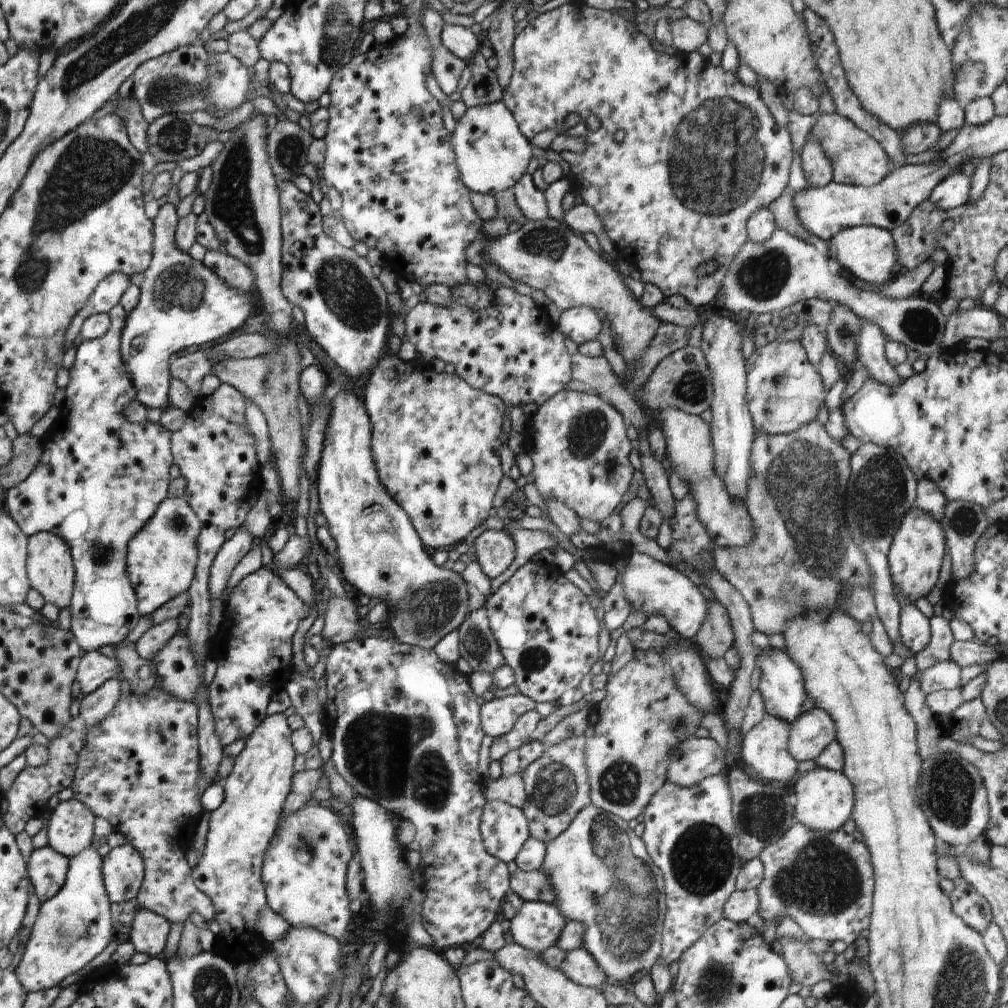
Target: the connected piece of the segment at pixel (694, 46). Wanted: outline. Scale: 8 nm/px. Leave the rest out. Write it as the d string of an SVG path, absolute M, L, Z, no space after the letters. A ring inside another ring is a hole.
M690 17L670 21L673 47L680 52L696 51L707 41L707 27Z

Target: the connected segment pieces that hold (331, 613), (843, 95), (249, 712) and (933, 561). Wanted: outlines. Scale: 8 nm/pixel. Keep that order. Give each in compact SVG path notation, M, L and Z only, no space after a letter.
M327 594L325 625L322 636L332 641L335 645L354 638L360 632L360 616L357 613L357 601L346 597L338 598Z
M805 7L803 10L804 20L806 21L806 32L810 39L811 51L814 60L817 62L818 70L820 71L821 78L825 81L825 86L830 90L832 100L836 107L836 112L840 113L843 117L851 120L858 128L864 130L869 135L872 135L887 152L889 160L894 164L903 165L906 155L903 153L900 144L900 135L887 124L881 123L872 113L869 113L858 100L858 97L853 93L850 88L849 82L846 78L846 73L841 63L840 52L835 43L835 38L830 27L824 20L822 20L812 9Z
M263 566L256 572L245 576L230 592L228 600L225 601L225 606L228 608L228 622L226 622L226 626L228 626L228 634L230 634L230 637L225 640L223 650L217 654L217 670L214 679L207 688L207 696L209 698L210 708L212 709L217 735L220 737L221 743L224 746L228 746L228 744L232 744L232 742L240 740L240 738L248 739L257 730L257 727L264 722L270 697L276 692L276 688L279 688L279 690L284 689L286 682L288 682L286 678L290 678L292 672L295 672L295 666L290 666L292 664L292 636L294 636L300 620L306 618L308 612L310 612L310 608L306 606L306 603L298 598L298 595L280 578L280 575Z
M911 507L902 517L902 524L894 535L888 553L891 581L897 592L910 603L928 596L934 588L944 556L944 547L945 536L941 524L918 507Z

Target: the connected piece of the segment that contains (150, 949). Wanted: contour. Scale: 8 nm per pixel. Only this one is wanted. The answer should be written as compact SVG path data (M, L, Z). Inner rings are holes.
M138 906L131 922L129 941L134 945L137 953L158 957L158 954L166 948L168 930L170 924L162 916Z

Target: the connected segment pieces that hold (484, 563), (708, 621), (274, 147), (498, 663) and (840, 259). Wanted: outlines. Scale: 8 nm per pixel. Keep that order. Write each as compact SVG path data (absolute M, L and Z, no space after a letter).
M490 528L475 539L471 553L490 580L510 571L510 563L515 559L515 542L508 532L508 529Z
M708 600L704 622L695 636L701 650L709 657L723 657L730 651L735 636L728 611L721 602Z
M286 119L278 121L273 128L270 128L267 140L269 164L272 166L274 176L277 176L280 182L290 181L292 183L296 176L302 174L302 167L307 163L308 147L312 144L314 138L298 123Z
M485 606L472 611L459 624L460 656L472 666L473 672L493 674L505 664L505 658L491 631Z
M872 225L848 227L836 233L827 244L835 262L850 270L856 278L874 286L886 284L892 279L891 270L898 262L898 248L891 231Z

